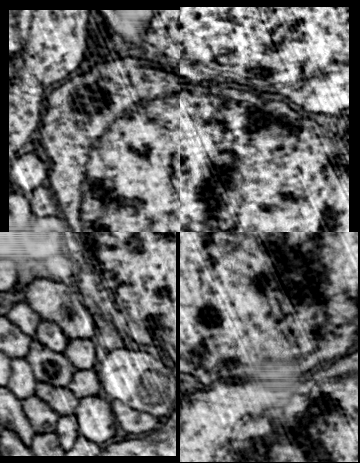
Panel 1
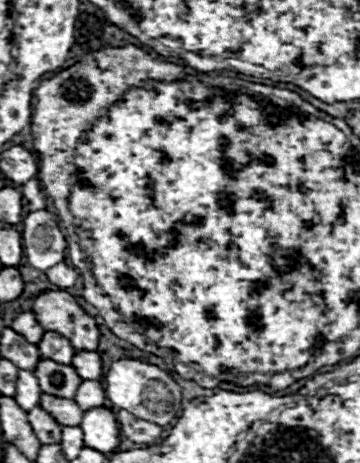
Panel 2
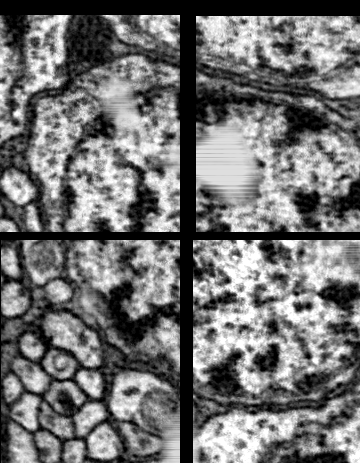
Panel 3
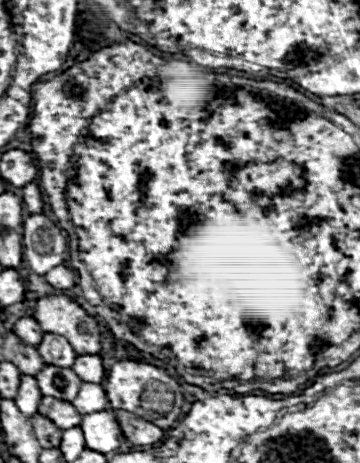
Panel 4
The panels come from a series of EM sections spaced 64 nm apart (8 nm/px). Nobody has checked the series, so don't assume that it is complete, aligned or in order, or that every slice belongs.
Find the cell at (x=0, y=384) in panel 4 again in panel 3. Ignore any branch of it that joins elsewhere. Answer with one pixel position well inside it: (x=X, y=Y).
(x=11, y=388)

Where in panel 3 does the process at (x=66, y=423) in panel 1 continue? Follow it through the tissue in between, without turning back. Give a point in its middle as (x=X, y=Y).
(x=74, y=455)

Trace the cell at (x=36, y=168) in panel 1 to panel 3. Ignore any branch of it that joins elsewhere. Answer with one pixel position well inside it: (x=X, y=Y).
(x=17, y=186)

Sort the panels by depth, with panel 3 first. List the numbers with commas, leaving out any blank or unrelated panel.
3, 4, 2, 1

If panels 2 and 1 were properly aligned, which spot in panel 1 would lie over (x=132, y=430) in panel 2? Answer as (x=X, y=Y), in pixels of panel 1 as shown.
(x=128, y=422)

